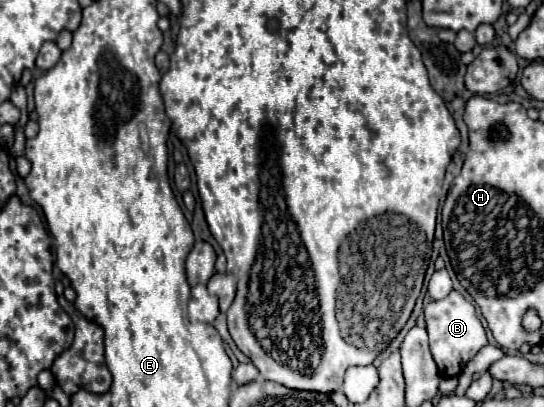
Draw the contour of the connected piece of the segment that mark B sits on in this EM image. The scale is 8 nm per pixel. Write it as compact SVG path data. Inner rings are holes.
M451 291L441 301L431 301L425 307L425 321L429 333L429 349L443 377L457 377L465 369L469 359L473 359L477 351L487 345L487 335L475 307L457 291Z

